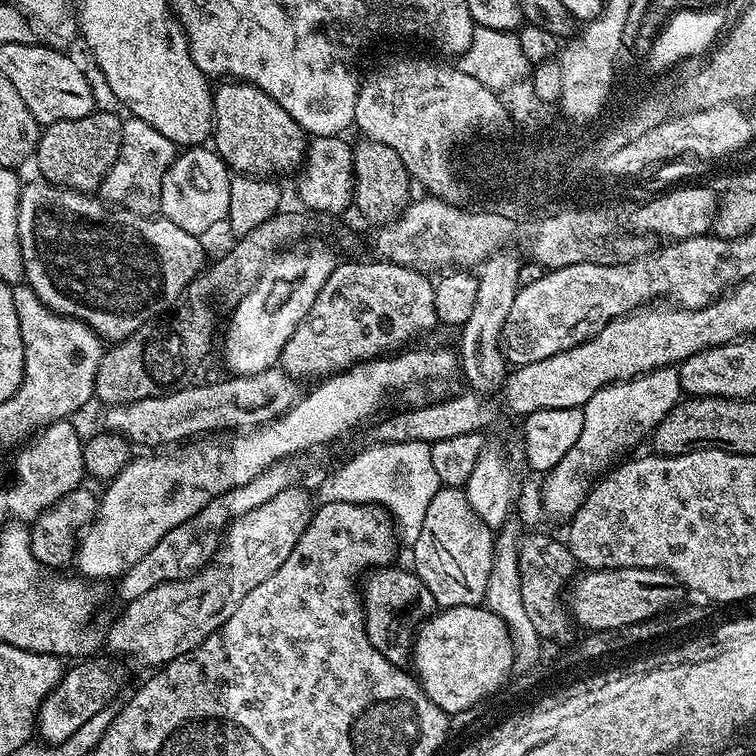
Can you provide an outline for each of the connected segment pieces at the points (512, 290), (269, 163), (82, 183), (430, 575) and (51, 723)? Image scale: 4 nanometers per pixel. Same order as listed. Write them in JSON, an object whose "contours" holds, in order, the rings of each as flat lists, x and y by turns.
{"contours":[[[501,250,484,260,478,268,476,302,468,320,460,328,458,360,462,376,469,382,467,385,481,394,499,393,508,372,507,357,503,351,504,326,520,289,522,266,522,260,516,255]],[[224,82,219,89,215,89,212,97,212,113,214,115,214,151,220,155,220,159,228,165,229,169,236,174,247,174,261,178,272,178,275,172,292,172,305,162,305,152,309,141,306,133,270,94,266,94,258,86,245,84,243,82]],[[99,112,81,119,63,119,41,131,34,153,41,179,89,194,99,189,121,152,123,124,123,119,114,113]],[[441,487,426,510,426,518,411,541,412,564,416,576,434,594,437,609,483,605,488,595,490,572,496,553,496,536,474,514,464,488]],[[76,662,67,669,60,681,56,684,56,689,40,703,40,713,36,716,35,731,40,732,40,736,45,745,55,746,66,742,78,726,90,722,94,714,105,711,109,707,108,703,116,696,116,680,112,677,112,672,104,664,82,664,86,662]]]}

